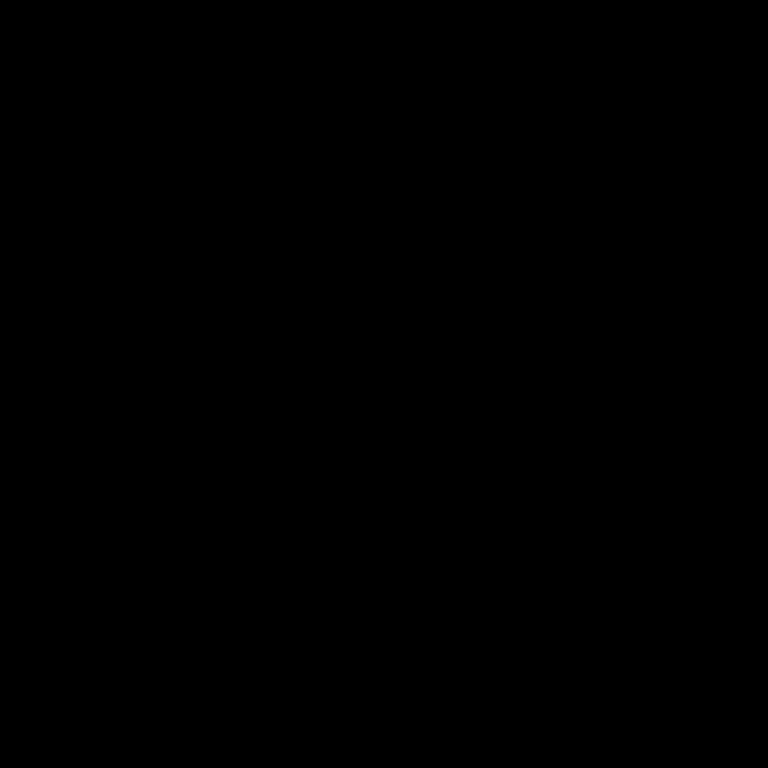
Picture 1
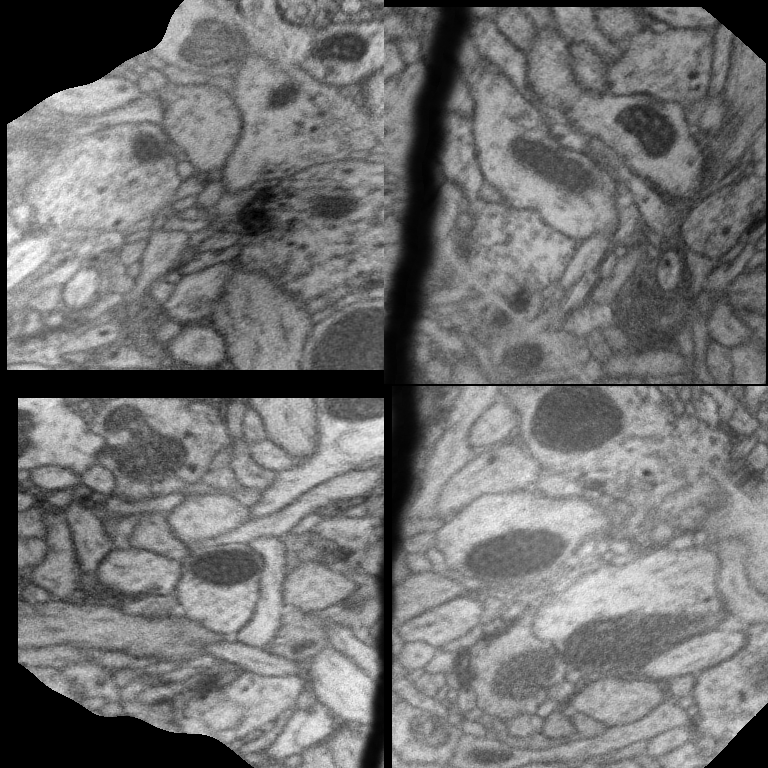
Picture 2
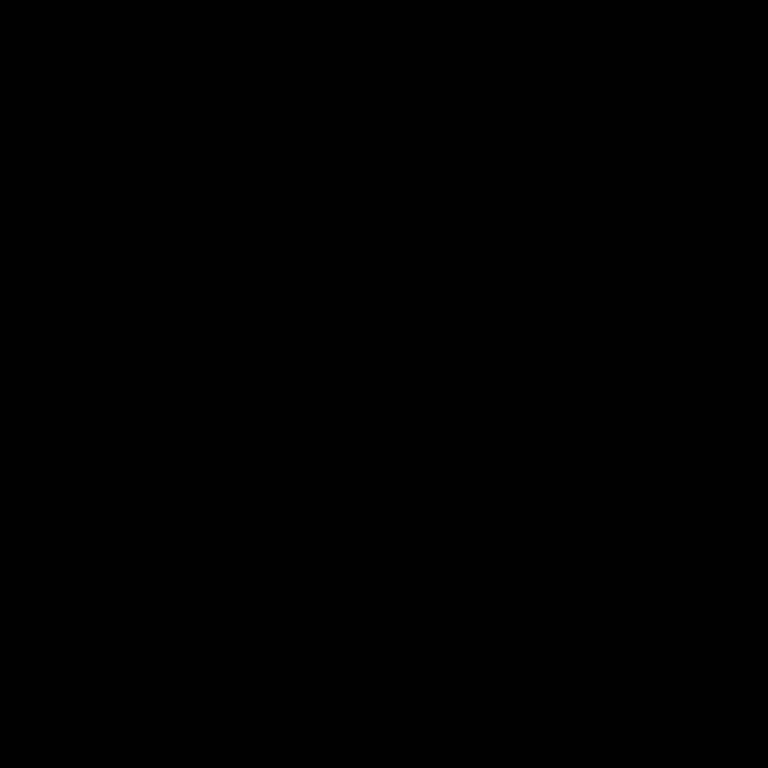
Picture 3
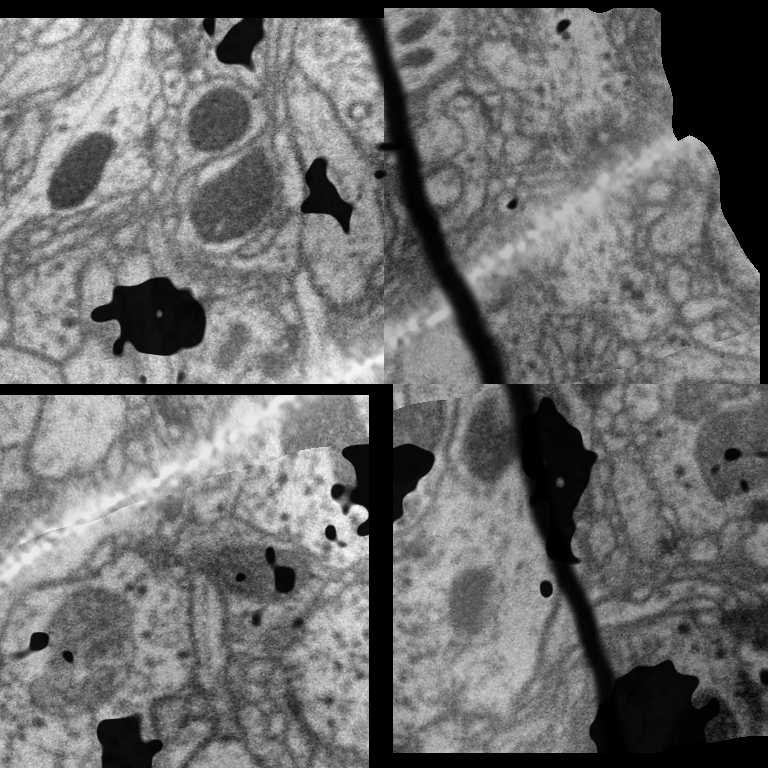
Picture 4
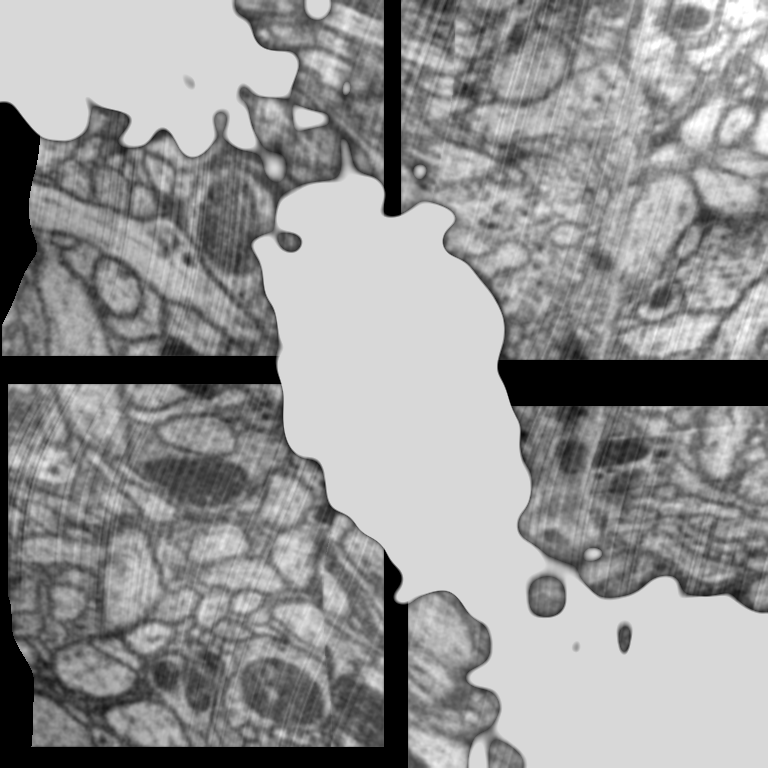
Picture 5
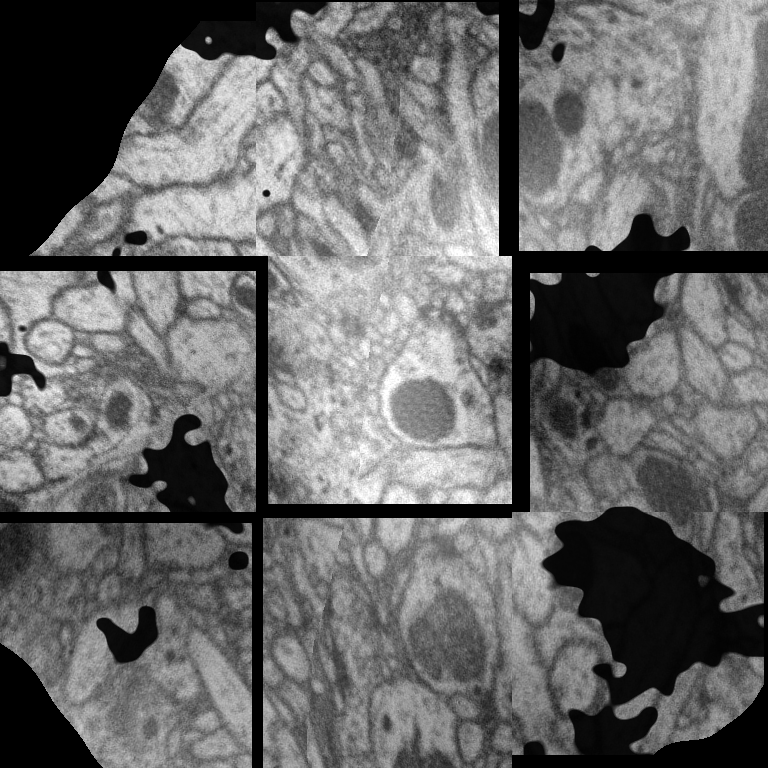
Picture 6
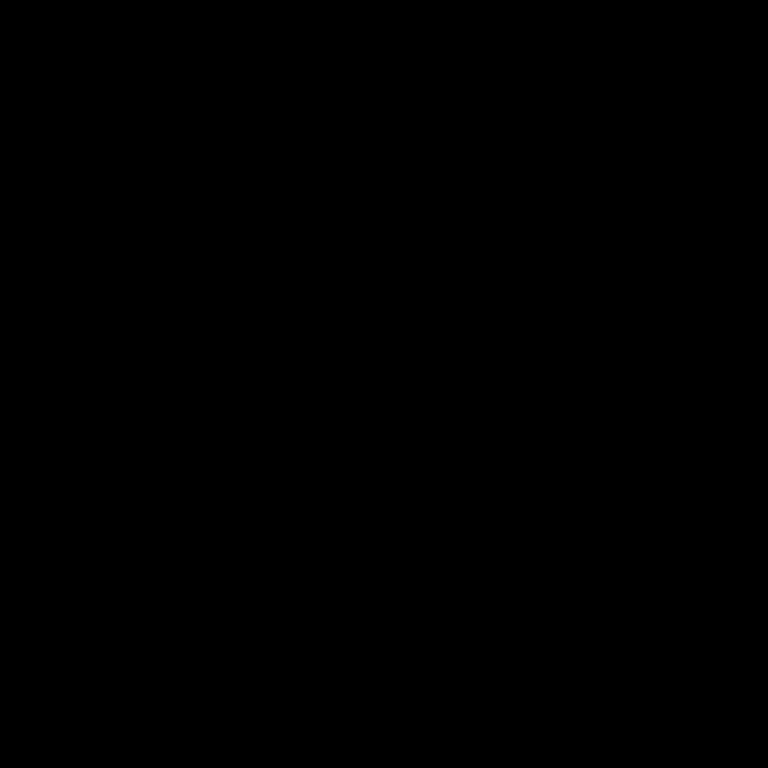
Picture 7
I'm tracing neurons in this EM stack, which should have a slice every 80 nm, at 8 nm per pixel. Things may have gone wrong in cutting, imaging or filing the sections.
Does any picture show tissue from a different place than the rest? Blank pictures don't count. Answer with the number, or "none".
4

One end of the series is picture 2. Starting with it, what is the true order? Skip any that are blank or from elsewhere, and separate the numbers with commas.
2, 6, 5

